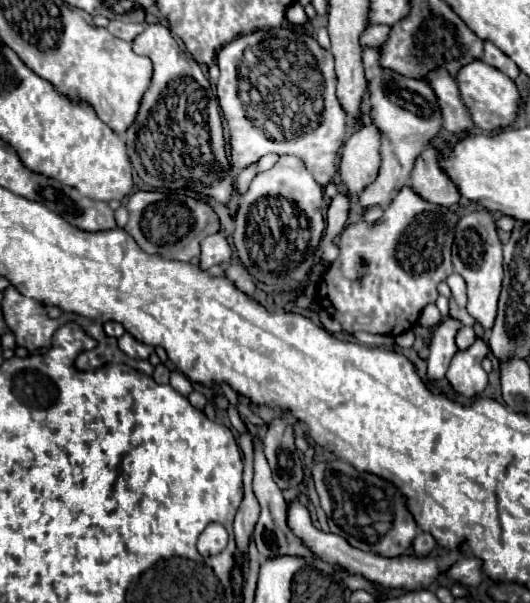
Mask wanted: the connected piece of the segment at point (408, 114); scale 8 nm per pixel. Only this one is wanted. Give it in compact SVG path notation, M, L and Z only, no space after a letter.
M364 50L364 70L370 86L370 104L372 104L372 118L382 132L382 166L378 178L364 188L360 194L360 204L368 206L382 206L386 208L398 190L406 186L410 172L414 168L414 160L418 154L432 142L432 138L442 130L442 112L438 106L438 98L430 84L400 76L392 70L384 70L378 64L378 50Z

